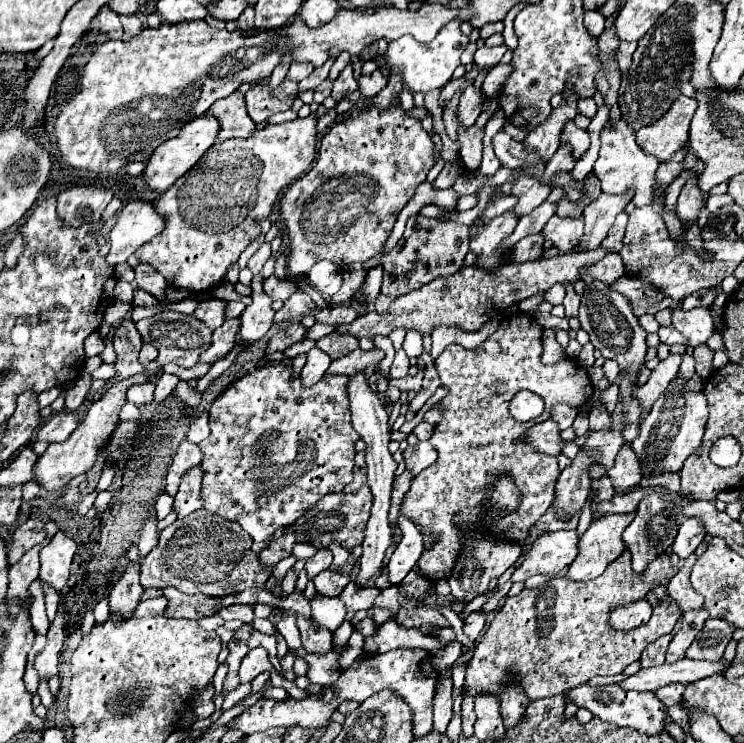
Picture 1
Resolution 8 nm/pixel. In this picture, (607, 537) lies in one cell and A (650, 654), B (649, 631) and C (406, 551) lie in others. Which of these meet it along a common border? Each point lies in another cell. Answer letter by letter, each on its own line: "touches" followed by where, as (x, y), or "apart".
A: apart
B: touches (596, 576)
C: apart

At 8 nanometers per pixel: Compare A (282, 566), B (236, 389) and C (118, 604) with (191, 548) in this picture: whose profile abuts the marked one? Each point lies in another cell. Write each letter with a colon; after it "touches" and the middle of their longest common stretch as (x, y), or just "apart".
A: touches (268, 578)
B: touches (230, 521)
C: touches (139, 577)

